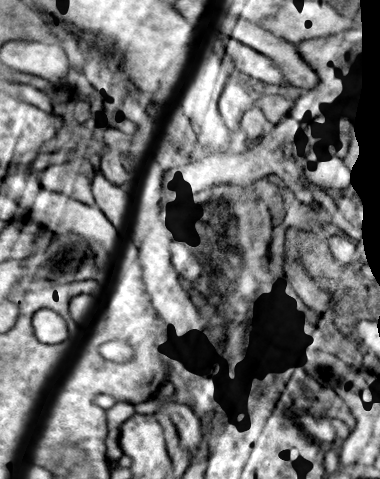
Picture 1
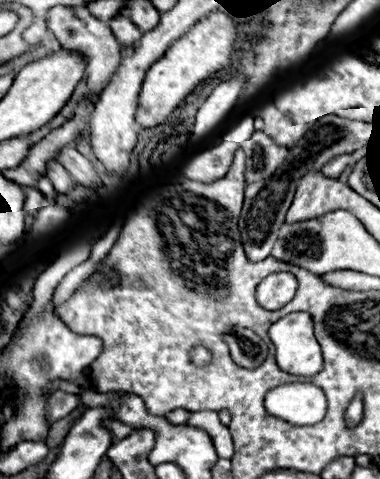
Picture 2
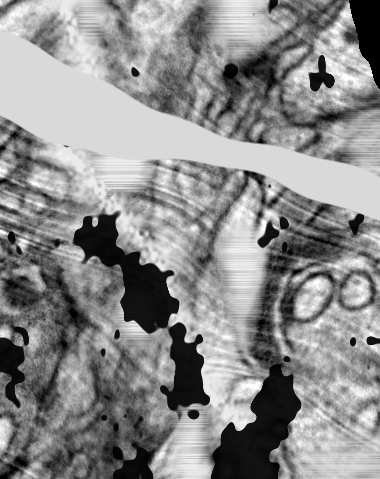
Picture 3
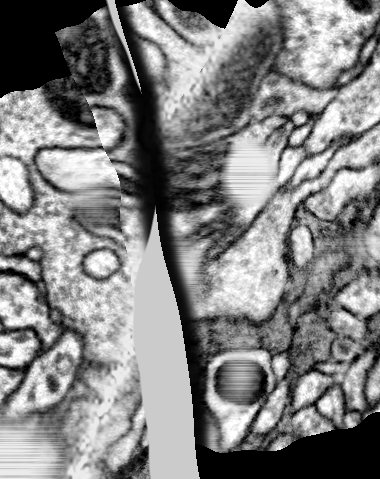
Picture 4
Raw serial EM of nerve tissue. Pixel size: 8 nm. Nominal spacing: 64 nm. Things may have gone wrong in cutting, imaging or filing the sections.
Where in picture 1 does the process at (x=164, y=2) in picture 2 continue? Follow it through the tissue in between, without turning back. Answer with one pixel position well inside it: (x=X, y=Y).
(x=190, y=6)

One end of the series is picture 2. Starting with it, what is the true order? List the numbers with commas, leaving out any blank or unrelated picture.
2, 4, 3, 1

